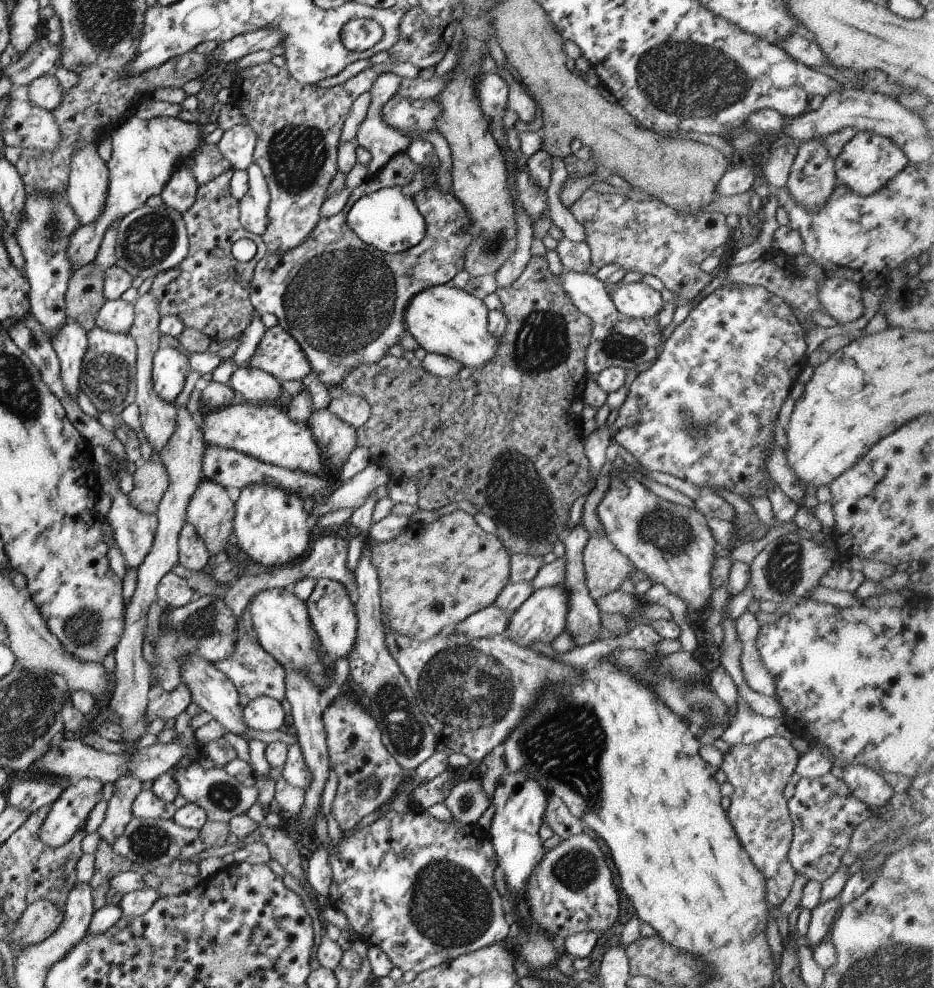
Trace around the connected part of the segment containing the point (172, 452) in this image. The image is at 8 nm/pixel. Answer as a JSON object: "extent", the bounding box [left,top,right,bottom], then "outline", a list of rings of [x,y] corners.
{"extent":[108,408,205,742],"outline":[[[185,408],[176,410],[176,428],[173,435],[169,438],[165,447],[157,454],[163,469],[168,477],[168,488],[157,511],[154,513],[158,526],[155,529],[154,541],[149,552],[145,555],[143,562],[136,570],[136,585],[131,594],[129,602],[124,608],[124,629],[119,642],[113,648],[114,688],[108,702],[111,709],[118,718],[117,724],[121,727],[122,736],[120,742],[131,742],[145,734],[144,716],[147,706],[147,692],[150,689],[150,679],[152,678],[152,668],[141,655],[143,646],[143,630],[145,630],[145,614],[151,606],[151,602],[157,600],[156,586],[162,576],[165,576],[178,564],[178,532],[186,520],[186,509],[194,491],[201,482],[202,455],[204,454],[205,444],[202,440],[202,433],[199,428],[199,420],[188,414]]]}

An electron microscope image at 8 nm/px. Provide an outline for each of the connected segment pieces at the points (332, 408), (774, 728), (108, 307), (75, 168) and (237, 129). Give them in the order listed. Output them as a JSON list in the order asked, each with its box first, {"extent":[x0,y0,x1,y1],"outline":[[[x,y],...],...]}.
[{"extent":[326,395,370,430],"outline":[[[346,395],[333,398],[326,410],[354,430],[360,428],[370,417],[367,402],[359,396]]]},{"extent":[720,695,791,745],"outline":[[[737,695],[736,711],[720,738],[729,745],[746,745],[759,742],[768,736],[790,737],[791,735],[781,717],[769,718],[755,714],[746,700]]]},{"extent":[94,299,133,334],"outline":[[[116,299],[105,301],[94,319],[94,326],[109,333],[127,334],[133,323],[133,303]]]},{"extent":[65,145,108,226],"outline":[[[76,145],[76,152],[70,160],[70,171],[67,179],[65,200],[77,217],[78,226],[92,223],[102,213],[108,187],[108,170],[96,153],[96,146]]]},{"extent":[216,125,256,170],"outline":[[[235,125],[222,132],[216,145],[231,169],[245,170],[252,162],[255,141],[256,134],[248,125]]]}]

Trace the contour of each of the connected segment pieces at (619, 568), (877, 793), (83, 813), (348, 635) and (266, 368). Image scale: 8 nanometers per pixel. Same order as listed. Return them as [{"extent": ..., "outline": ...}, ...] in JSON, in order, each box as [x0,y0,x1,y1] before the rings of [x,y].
[{"extent":[582,533,636,600],"outline":[[[602,533],[586,540],[582,550],[582,569],[589,596],[595,600],[616,591],[623,580],[630,579],[636,568]]]},{"extent":[842,764,897,808],"outline":[[[847,764],[842,778],[849,792],[869,808],[886,805],[897,790],[892,789],[880,774],[863,765]]]},{"extent":[38,780,102,848],"outline":[[[75,780],[66,785],[48,806],[46,817],[38,830],[39,840],[55,848],[83,829],[87,814],[102,799],[102,784],[97,780]]]},{"extent":[304,578,357,660],"outline":[[[322,578],[316,580],[310,596],[304,601],[320,646],[332,660],[347,656],[355,640],[357,621],[354,604],[349,601],[347,594],[348,592],[340,582]]]},{"extent":[242,325,311,382],"outline":[[[278,325],[266,330],[261,336],[261,339],[253,352],[252,358],[249,358],[248,363],[244,363],[242,367],[261,370],[279,382],[300,381],[300,379],[307,376],[311,371],[306,357],[303,355],[297,342]]]}]

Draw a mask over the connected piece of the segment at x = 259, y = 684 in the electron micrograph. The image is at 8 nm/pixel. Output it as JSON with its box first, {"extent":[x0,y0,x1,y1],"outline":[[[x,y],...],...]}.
{"extent":[213,624,286,701],"outline":[[[241,624],[236,631],[236,647],[233,654],[213,664],[233,683],[238,694],[247,696],[249,700],[263,695],[276,701],[281,701],[284,698],[284,676],[286,672],[259,644],[255,644],[247,638]]]}

